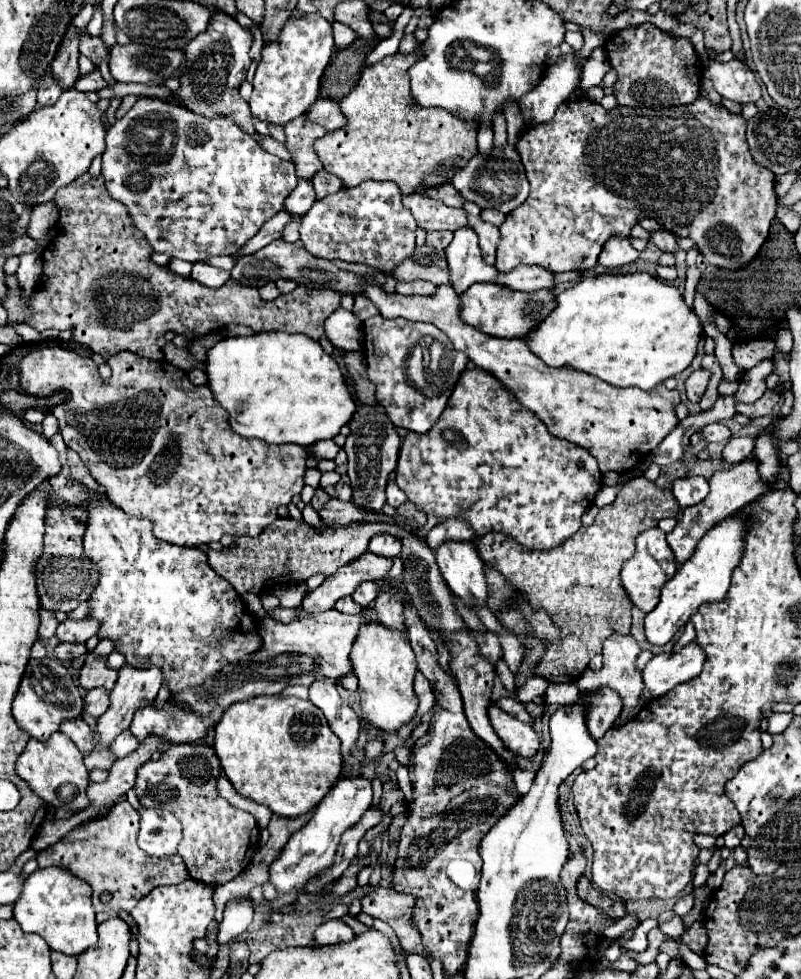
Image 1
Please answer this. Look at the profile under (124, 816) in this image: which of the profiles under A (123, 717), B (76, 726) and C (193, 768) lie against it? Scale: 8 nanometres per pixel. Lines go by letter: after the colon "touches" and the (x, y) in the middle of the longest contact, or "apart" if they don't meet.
A: apart
B: apart
C: touches (184, 863)

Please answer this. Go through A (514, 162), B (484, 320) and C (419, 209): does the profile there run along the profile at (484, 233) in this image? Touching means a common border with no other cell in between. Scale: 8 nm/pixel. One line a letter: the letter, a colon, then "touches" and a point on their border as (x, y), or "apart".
A: touches (474, 203)
B: apart
C: touches (466, 215)

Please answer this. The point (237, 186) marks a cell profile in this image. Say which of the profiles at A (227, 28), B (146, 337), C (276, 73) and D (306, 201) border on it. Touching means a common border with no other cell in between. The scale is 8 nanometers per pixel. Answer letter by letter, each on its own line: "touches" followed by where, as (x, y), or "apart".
A: touches (214, 118)
B: touches (128, 212)
C: apart
D: touches (290, 193)

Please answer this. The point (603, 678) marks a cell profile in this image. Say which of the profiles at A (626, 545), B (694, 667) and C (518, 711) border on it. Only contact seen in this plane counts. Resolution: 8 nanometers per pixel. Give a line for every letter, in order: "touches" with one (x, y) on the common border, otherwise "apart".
A: touches (609, 636)
B: touches (642, 679)
C: apart

